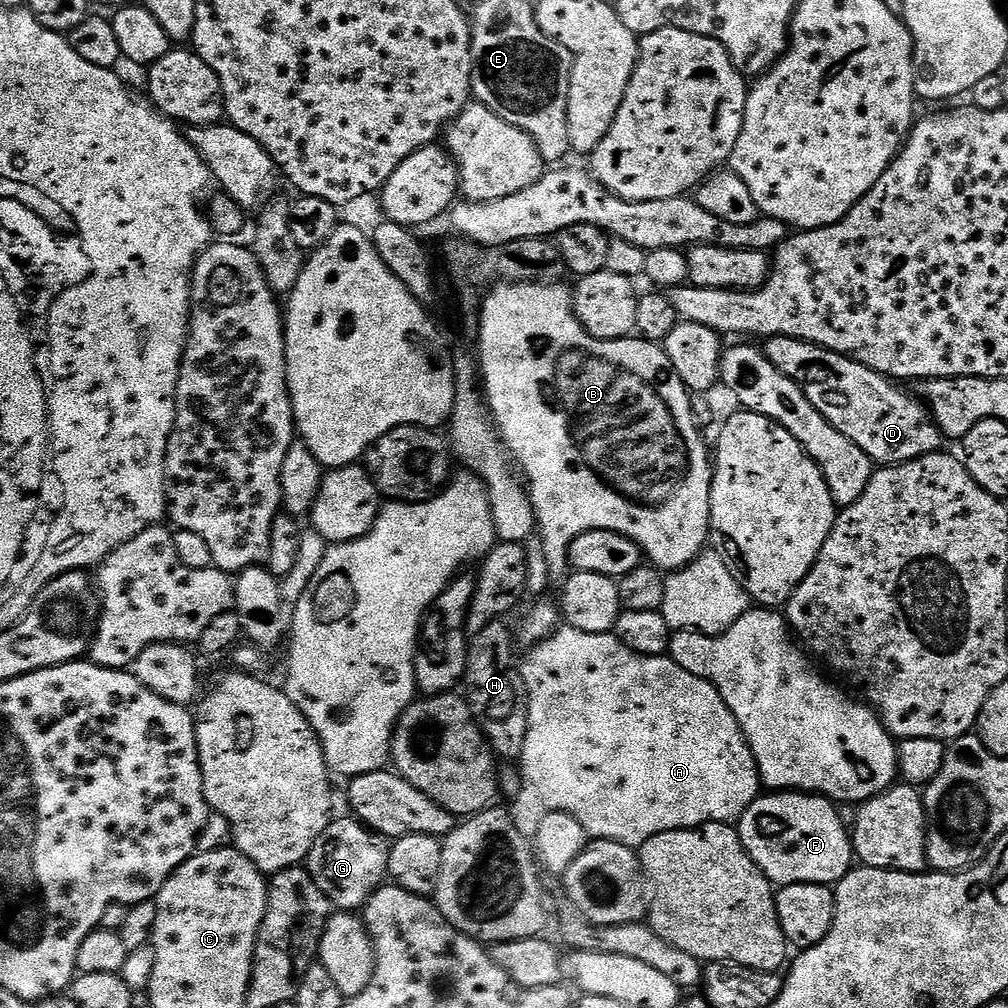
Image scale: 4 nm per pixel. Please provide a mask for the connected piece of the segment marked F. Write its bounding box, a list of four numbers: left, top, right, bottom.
[738,792,854,886]

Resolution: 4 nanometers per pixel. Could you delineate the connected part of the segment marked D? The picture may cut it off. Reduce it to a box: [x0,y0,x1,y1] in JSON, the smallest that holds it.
[763,336,942,466]

